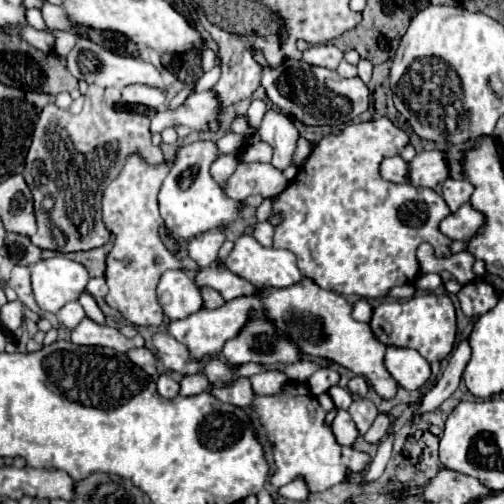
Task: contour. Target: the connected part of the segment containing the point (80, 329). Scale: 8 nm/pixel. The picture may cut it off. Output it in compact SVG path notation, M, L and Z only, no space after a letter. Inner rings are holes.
M84 318L72 330L72 342L82 344L82 346L108 346L118 352L128 352L130 348L144 346L144 340L140 334L136 334L134 338L126 338L116 328L96 324L90 318Z

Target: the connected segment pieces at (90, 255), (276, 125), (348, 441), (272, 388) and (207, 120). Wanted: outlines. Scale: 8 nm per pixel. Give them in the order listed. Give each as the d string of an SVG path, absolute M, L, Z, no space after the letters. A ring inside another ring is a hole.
M112 242L100 246L100 248L88 250L88 252L78 252L76 260L86 266L90 276L104 276L104 270L106 270L104 262L106 262L106 256L110 250L112 250Z
M268 110L258 132L260 132L260 138L268 142L274 150L270 164L278 170L286 170L288 166L292 166L292 154L300 138L300 132L292 124L292 120L286 114Z
M338 410L336 418L332 422L332 432L334 432L338 444L344 444L344 446L352 446L354 440L358 438L358 430L346 410Z
M268 370L268 372L262 372L262 374L254 374L250 376L250 382L252 382L252 390L258 394L258 396L274 396L274 392L280 392L290 380L284 372L278 372L278 370Z
M214 90L188 96L188 100L176 110L162 110L152 116L150 132L162 132L168 126L184 124L194 132L214 132L218 130L218 116L222 112L222 102Z

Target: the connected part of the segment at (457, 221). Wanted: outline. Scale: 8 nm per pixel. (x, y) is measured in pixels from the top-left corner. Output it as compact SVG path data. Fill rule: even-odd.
M464 204L456 214L450 214L446 216L446 220L442 220L440 232L450 240L468 242L472 236L476 236L482 224L484 224L484 216L476 212L470 204Z

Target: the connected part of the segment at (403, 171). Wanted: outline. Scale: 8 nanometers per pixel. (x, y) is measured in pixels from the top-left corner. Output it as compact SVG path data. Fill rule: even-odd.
M390 156L382 160L380 176L388 182L408 182L408 164L400 156Z

